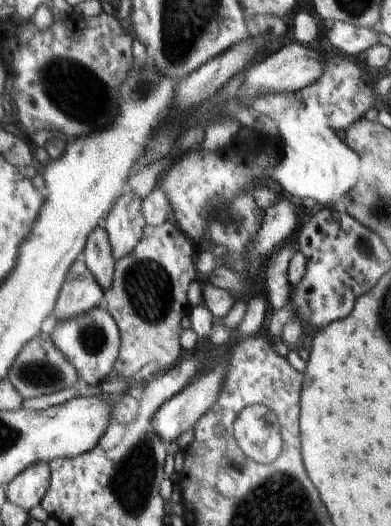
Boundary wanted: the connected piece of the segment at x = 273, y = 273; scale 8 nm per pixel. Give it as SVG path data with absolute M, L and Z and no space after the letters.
M283 243L267 260L264 268L266 274L266 295L269 310L282 310L288 306L292 293L288 282L288 266L295 250L290 244Z

